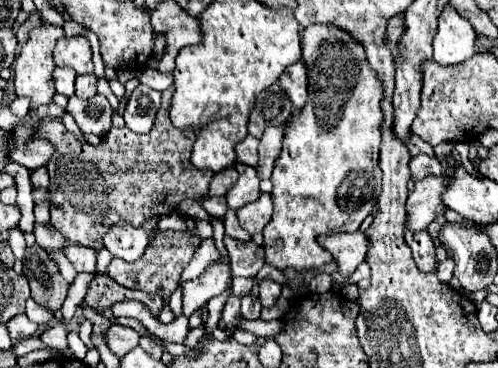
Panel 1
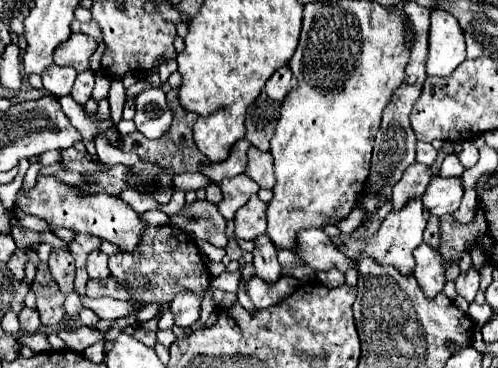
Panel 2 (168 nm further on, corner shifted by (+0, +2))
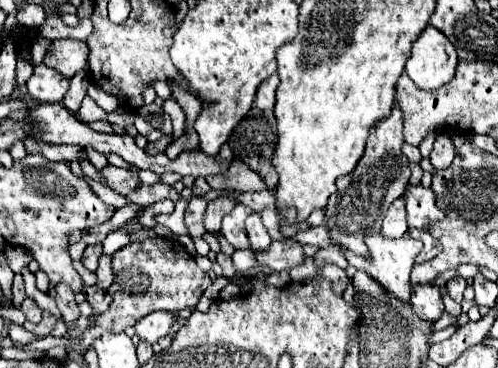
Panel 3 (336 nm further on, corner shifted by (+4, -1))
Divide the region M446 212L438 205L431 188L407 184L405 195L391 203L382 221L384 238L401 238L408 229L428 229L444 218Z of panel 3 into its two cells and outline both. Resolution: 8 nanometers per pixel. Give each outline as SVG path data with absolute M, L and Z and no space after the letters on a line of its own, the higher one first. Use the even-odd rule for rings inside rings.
M407 184L405 206L409 229L428 229L429 225L442 220L446 214L438 205L435 191L422 186Z
M401 195L395 202L391 203L389 210L387 210L381 224L381 231L384 238L396 239L401 238L408 229L405 195Z

